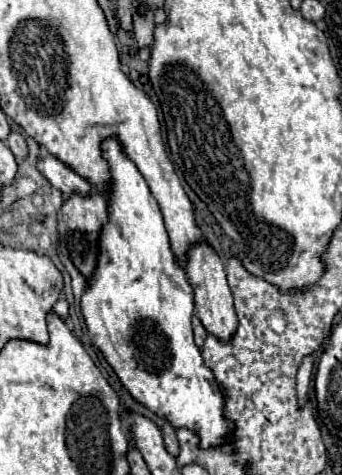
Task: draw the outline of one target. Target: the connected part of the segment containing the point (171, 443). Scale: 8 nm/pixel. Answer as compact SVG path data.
M169 422L163 424L163 438L165 438L167 452L173 454L173 456L177 456L179 454L179 442L177 442L177 436L175 436L175 428Z

